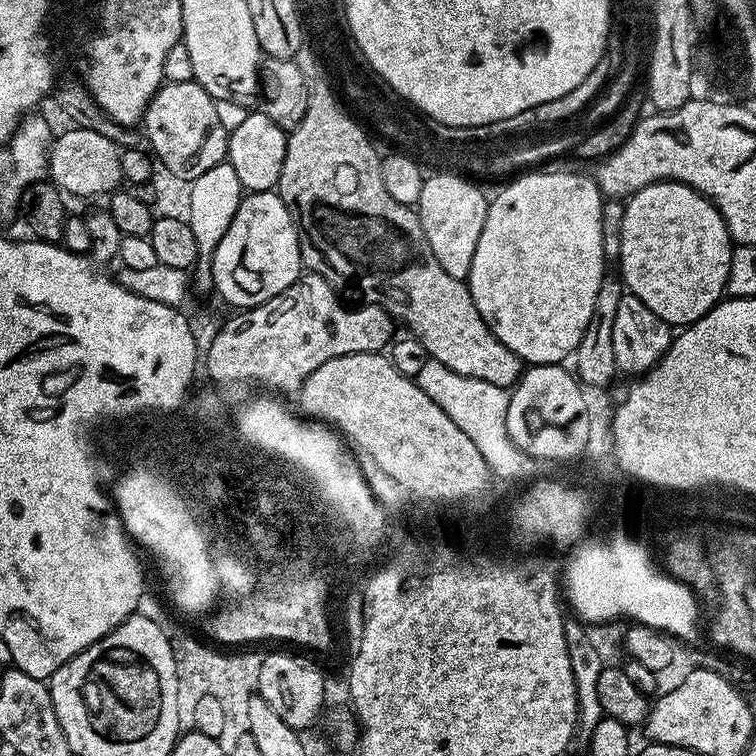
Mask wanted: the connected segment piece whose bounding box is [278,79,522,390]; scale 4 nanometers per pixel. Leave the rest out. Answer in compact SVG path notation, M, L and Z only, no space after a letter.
M313 79L310 84L306 118L302 118L302 122L298 122L295 130L287 133L286 158L282 162L282 174L280 175L280 183L278 185L278 195L282 198L285 206L292 211L292 220L296 224L297 234L300 235L300 259L303 267L309 273L320 276L326 283L335 286L337 289L346 287L352 279L356 279L356 284L360 287L361 294L365 296L363 299L367 303L377 304L380 308L385 308L392 315L393 320L399 322L403 327L405 324L408 327L405 329L410 330L411 335L422 342L422 346L426 346L431 359L450 366L450 370L454 370L454 374L462 374L466 378L478 378L482 382L490 382L494 386L505 390L511 389L522 375L522 361L520 357L515 356L488 329L486 322L478 314L478 306L474 306L474 298L470 294L467 283L458 278L453 278L451 274L446 274L446 270L442 270L442 266L438 266L438 258L434 258L434 250L430 250L430 242L426 242L426 234L422 230L422 222L419 215L409 205L402 202L394 202L394 198L390 198L390 193L387 192L386 186L382 182L382 170L380 169L381 153L376 153L375 146L368 141L368 136L363 131L367 132L362 127L360 121L351 115L348 109L337 100L331 88L328 87L328 81L325 79Z

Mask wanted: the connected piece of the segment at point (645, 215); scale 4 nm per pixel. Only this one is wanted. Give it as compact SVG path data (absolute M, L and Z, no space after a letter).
M660 180L627 197L618 272L625 289L644 302L658 318L671 326L687 326L702 318L725 295L733 247L734 241L722 214L703 194L676 180Z

